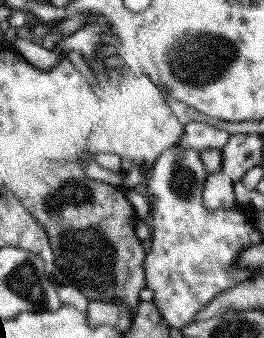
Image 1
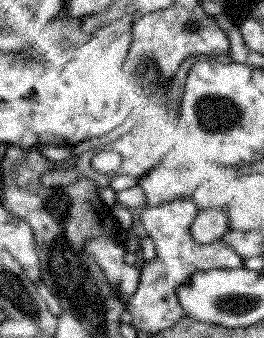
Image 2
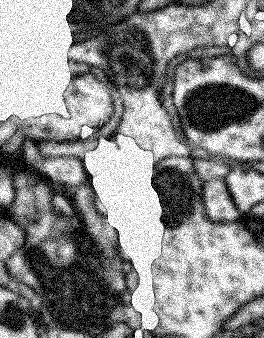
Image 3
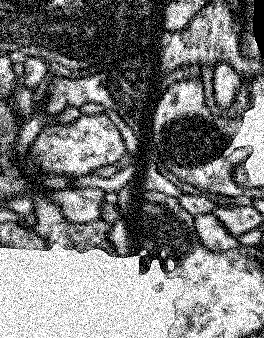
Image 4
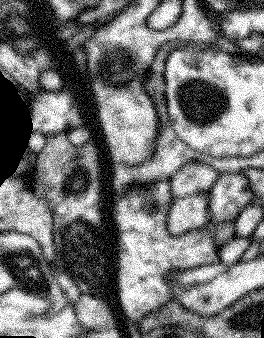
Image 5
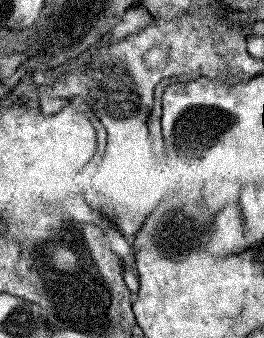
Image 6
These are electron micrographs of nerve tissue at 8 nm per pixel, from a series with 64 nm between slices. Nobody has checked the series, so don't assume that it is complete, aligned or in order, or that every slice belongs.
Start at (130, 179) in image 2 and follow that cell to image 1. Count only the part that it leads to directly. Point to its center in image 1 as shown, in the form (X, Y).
(108, 161)

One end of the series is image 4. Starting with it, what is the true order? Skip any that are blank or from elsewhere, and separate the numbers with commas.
4, 3, 6, 1, 5, 2

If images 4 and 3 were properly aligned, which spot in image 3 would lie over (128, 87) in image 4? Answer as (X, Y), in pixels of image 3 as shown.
(112, 50)

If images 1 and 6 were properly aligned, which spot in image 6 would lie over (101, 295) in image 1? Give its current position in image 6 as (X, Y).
(103, 336)

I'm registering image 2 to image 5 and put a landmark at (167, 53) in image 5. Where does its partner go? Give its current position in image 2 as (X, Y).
(191, 64)

